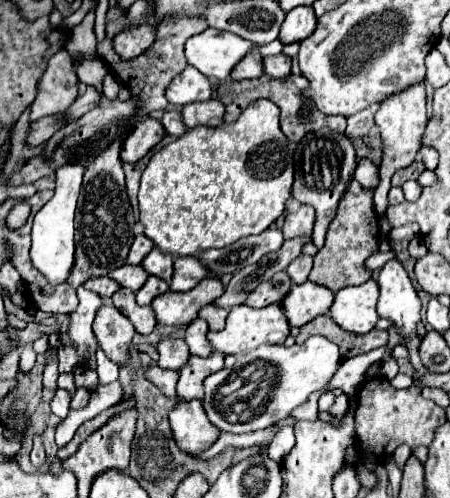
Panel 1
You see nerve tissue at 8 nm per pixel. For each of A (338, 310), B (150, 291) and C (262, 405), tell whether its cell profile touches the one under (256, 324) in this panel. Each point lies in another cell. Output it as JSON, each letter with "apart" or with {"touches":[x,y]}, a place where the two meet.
{"A":"apart","B":"apart","C":{"touches":[258,347]}}

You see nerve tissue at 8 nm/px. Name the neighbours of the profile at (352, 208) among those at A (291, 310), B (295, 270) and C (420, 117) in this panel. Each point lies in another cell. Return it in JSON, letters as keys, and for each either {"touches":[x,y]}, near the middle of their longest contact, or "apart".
{"A":{"touches":[322,285]},"B":{"touches":[311,268]},"C":{"touches":[374,205]}}

